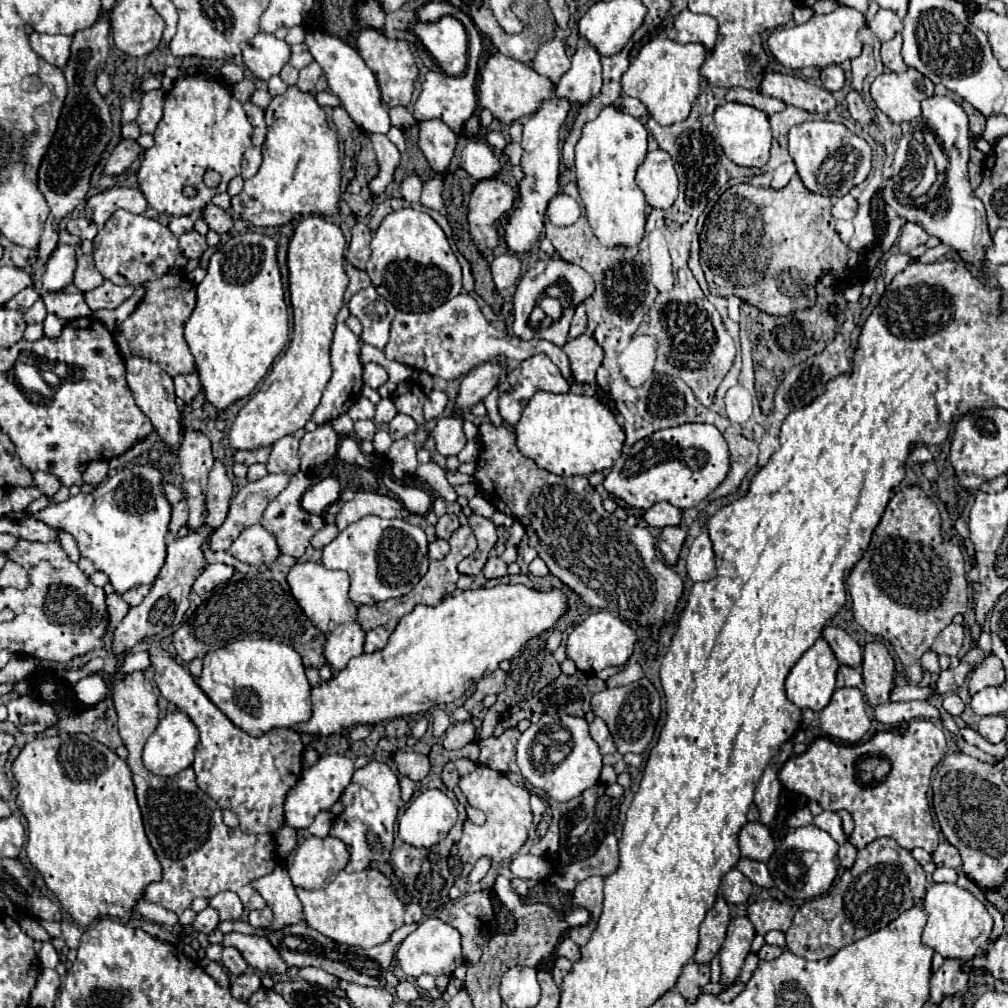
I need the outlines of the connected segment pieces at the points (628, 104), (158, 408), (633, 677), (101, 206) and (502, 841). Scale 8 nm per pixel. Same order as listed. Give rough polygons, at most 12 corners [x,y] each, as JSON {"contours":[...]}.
{"contours":[[[623,95],[615,105],[633,117],[647,115],[645,105],[635,97]],[[129,357],[127,385],[171,451],[181,443],[173,379]],[[627,665],[609,677],[609,687],[633,683],[643,677],[639,665]],[[111,187],[87,199],[85,215],[103,225],[117,209],[145,213],[139,189]],[[485,765],[459,787],[483,825],[463,827],[461,861],[499,865],[527,841],[530,792]]]}

